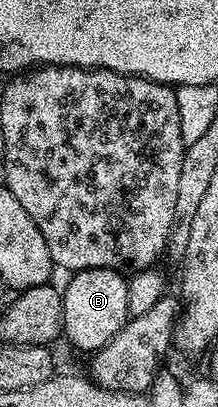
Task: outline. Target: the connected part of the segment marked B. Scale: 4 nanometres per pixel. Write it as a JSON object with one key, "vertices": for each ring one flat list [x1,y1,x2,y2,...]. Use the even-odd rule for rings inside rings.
{"vertices":[[109,267,77,271,68,284,63,284,62,313,64,314,63,334,80,351,95,353,116,336,129,321,128,280,121,272]]}

